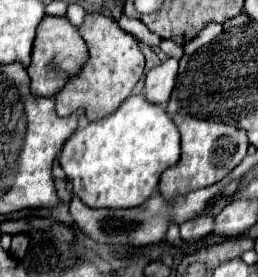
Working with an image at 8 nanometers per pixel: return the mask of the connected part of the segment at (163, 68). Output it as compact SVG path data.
M167 59L165 63L161 63L159 67L151 69L145 77L145 97L151 103L167 103L169 95L175 87L175 79L177 79L177 69L179 63L177 59Z

